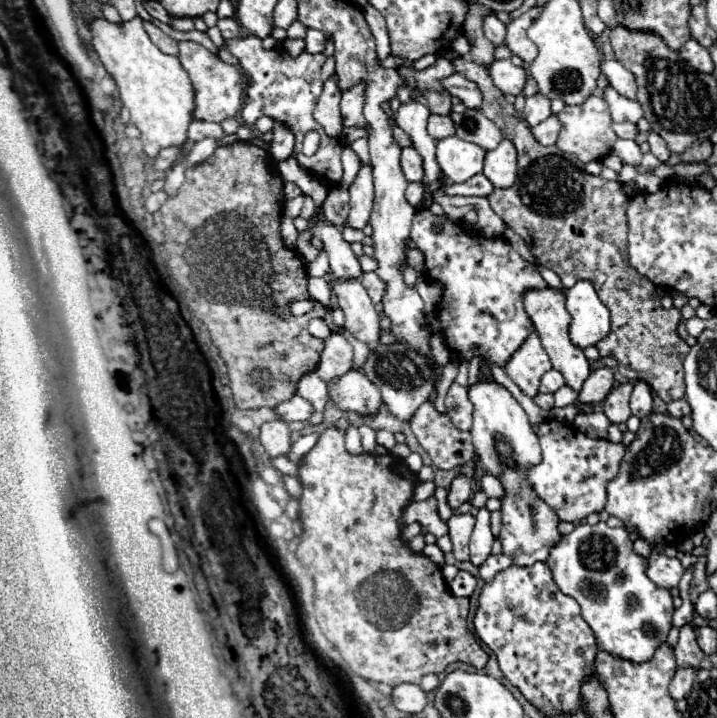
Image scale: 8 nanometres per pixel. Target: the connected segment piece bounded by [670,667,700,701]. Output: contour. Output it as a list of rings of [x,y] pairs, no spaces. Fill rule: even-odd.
[[[690,667],[676,671],[676,675],[674,675],[672,683],[670,683],[670,695],[672,695],[676,701],[680,701],[680,699],[692,689],[698,671],[700,671],[700,669],[690,669]]]

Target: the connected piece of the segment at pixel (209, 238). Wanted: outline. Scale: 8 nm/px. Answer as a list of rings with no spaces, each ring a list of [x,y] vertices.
[[[236,141],[236,143],[230,143],[230,145],[224,145],[224,147],[216,149],[216,153],[210,159],[190,167],[186,171],[184,185],[178,189],[178,193],[172,199],[168,199],[160,207],[162,221],[164,221],[164,235],[166,235],[166,249],[168,249],[168,267],[172,271],[172,277],[176,279],[176,283],[182,287],[182,295],[184,295],[190,311],[208,327],[210,339],[218,347],[220,357],[224,359],[224,363],[228,367],[228,379],[230,379],[230,387],[232,387],[234,401],[236,401],[238,409],[262,409],[262,407],[276,409],[276,405],[280,405],[282,401],[288,401],[290,397],[294,397],[300,377],[304,377],[306,373],[310,373],[310,371],[314,371],[318,367],[322,351],[324,351],[324,341],[314,339],[308,333],[310,319],[314,319],[314,317],[322,319],[324,317],[324,305],[314,301],[314,309],[312,311],[308,311],[308,313],[304,313],[300,317],[290,313],[290,303],[292,301],[310,299],[310,293],[308,293],[308,271],[306,271],[306,263],[304,263],[300,251],[298,249],[290,249],[284,243],[282,235],[280,235],[280,223],[282,223],[282,213],[284,213],[284,189],[282,189],[284,181],[282,181],[282,177],[280,177],[280,173],[276,169],[278,169],[276,161],[272,159],[272,155],[264,147],[258,147],[254,143]]]

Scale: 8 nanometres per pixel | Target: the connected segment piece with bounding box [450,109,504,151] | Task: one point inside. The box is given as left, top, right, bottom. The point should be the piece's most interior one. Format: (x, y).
(472, 126)

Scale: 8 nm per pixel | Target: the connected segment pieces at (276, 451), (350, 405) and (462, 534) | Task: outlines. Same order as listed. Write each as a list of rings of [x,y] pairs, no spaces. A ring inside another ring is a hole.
[[[282,419],[268,421],[260,427],[260,441],[270,457],[280,457],[290,451],[290,427]]]
[[[350,369],[346,375],[340,377],[338,383],[328,385],[330,401],[348,413],[368,415],[374,413],[382,405],[382,397],[378,387],[366,377],[366,373]]]
[[[452,515],[450,521],[450,539],[452,539],[452,553],[458,561],[468,561],[470,559],[470,549],[468,549],[468,539],[474,527],[474,517],[472,515]]]

